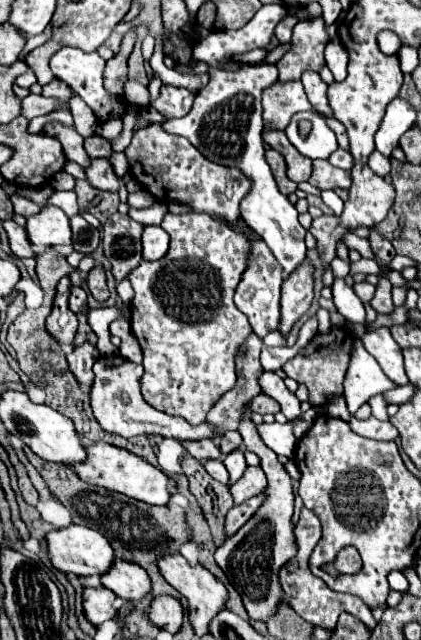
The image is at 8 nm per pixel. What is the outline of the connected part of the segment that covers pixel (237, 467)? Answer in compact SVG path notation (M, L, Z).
M241 447L235 449L235 451L231 451L229 455L225 455L223 463L225 463L225 467L227 467L229 475L231 475L231 483L235 483L235 481L243 475L243 471L247 469L245 455L243 455L243 449L241 449Z

